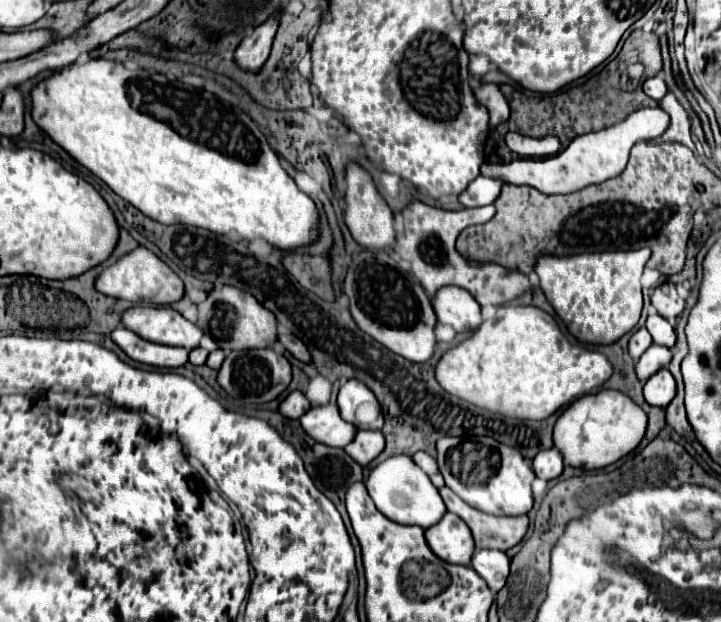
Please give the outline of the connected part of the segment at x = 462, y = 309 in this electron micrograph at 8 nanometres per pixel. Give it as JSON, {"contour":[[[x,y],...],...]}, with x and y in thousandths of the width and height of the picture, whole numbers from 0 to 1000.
{"contour":[[[612,461],[601,494],[609,519],[626,523],[634,535],[659,532],[670,519],[664,487],[648,468],[639,468],[639,461]]]}

